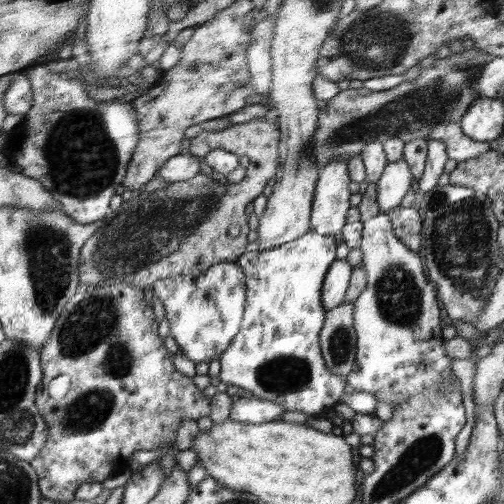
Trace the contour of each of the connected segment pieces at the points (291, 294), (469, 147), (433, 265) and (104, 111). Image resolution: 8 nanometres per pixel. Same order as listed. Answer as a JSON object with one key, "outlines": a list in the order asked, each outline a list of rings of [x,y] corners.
{"outlines":[[[[310,231],[304,234],[303,237],[297,238],[295,241],[287,242],[286,245],[273,248],[272,250],[260,250],[250,251],[243,254],[241,258],[238,258],[238,264],[246,272],[246,288],[247,288],[247,305],[246,312],[243,314],[242,329],[239,334],[235,337],[231,346],[223,352],[219,358],[221,369],[219,372],[220,380],[227,385],[238,386],[240,389],[251,392],[254,397],[262,399],[262,401],[270,401],[284,407],[284,411],[300,412],[310,416],[320,416],[320,412],[324,412],[324,406],[332,406],[328,408],[329,412],[334,409],[334,404],[343,401],[344,388],[346,388],[346,379],[341,377],[339,374],[334,374],[328,367],[325,366],[325,360],[320,350],[320,331],[322,331],[322,325],[324,325],[324,315],[326,315],[326,308],[323,306],[323,283],[326,281],[327,273],[332,264],[337,260],[336,258],[336,247],[338,244],[337,238],[320,234],[317,231]]],[[[443,122],[437,124],[426,140],[441,140],[447,145],[447,153],[452,160],[464,162],[488,152],[491,148],[487,142],[478,142],[466,136],[459,123]]],[[[448,183],[445,186],[436,185],[434,189],[421,193],[416,197],[413,206],[419,210],[423,218],[423,238],[420,252],[427,264],[428,278],[439,288],[439,300],[444,304],[448,318],[456,324],[463,321],[466,325],[474,325],[478,315],[484,311],[486,300],[490,299],[496,280],[501,276],[498,268],[501,248],[498,247],[497,230],[501,225],[495,217],[490,199],[486,193],[463,186]]],[[[42,63],[36,67],[29,68],[28,72],[24,73],[28,76],[31,84],[33,105],[32,108],[24,114],[23,123],[10,132],[9,140],[11,145],[6,149],[6,156],[8,156],[13,169],[19,171],[20,174],[27,175],[43,183],[43,185],[55,195],[55,199],[62,205],[63,212],[68,214],[70,218],[75,219],[76,222],[90,224],[96,222],[96,220],[102,220],[102,218],[106,219],[106,216],[110,216],[110,212],[113,212],[108,206],[110,206],[110,198],[116,194],[114,188],[116,188],[116,184],[120,184],[122,180],[124,180],[127,169],[130,168],[131,158],[134,156],[135,146],[138,142],[139,118],[136,118],[137,110],[134,110],[134,108],[128,104],[127,98],[120,98],[118,101],[96,102],[89,97],[89,94],[81,86],[78,78],[69,79],[64,73],[52,74]]]]}

